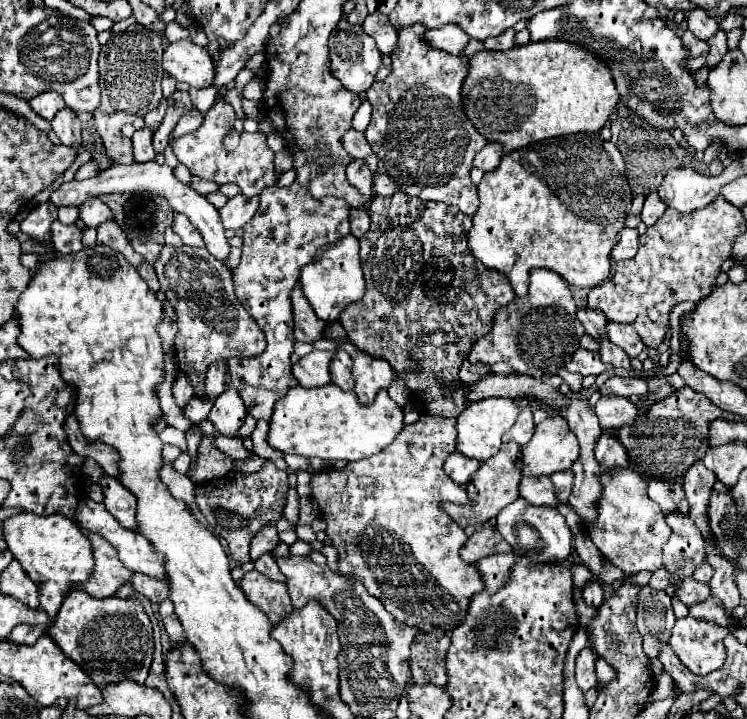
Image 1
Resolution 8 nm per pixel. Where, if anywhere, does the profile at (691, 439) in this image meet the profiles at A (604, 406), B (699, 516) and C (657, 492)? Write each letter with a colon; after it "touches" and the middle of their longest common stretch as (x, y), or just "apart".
A: touches (630, 423)
B: touches (688, 467)
C: touches (663, 478)

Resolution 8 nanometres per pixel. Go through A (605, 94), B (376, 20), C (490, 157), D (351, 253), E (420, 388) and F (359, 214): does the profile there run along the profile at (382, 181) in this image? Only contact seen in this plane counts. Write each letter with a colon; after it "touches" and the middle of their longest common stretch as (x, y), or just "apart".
A: touches (462, 107)
B: touches (396, 42)
C: touches (476, 153)
D: apart
E: touches (427, 200)
F: apart

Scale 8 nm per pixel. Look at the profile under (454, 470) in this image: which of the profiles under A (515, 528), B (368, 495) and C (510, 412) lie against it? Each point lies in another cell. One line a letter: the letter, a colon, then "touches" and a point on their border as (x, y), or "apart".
A: apart
B: touches (447, 474)
C: touches (467, 456)

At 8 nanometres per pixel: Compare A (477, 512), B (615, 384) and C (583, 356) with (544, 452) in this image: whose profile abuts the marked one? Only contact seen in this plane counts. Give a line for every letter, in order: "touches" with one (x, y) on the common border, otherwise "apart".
A: touches (516, 461)
B: apart
C: apart

